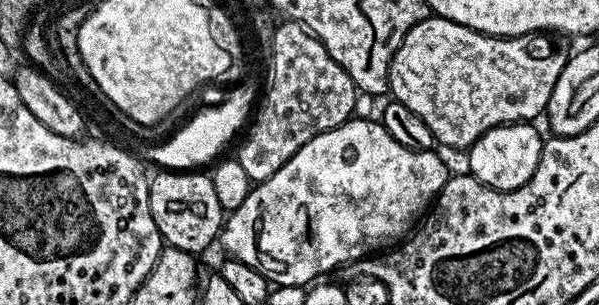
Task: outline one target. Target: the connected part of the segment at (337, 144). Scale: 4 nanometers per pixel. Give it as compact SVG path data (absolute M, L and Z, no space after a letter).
M358 120L345 121L332 131L316 135L276 175L251 188L248 199L225 218L220 234L220 245L233 260L248 263L271 286L309 286L321 278L321 273L330 273L337 265L357 263L375 251L397 246L423 220L446 182L445 163L434 149L409 149L396 143L377 120Z

